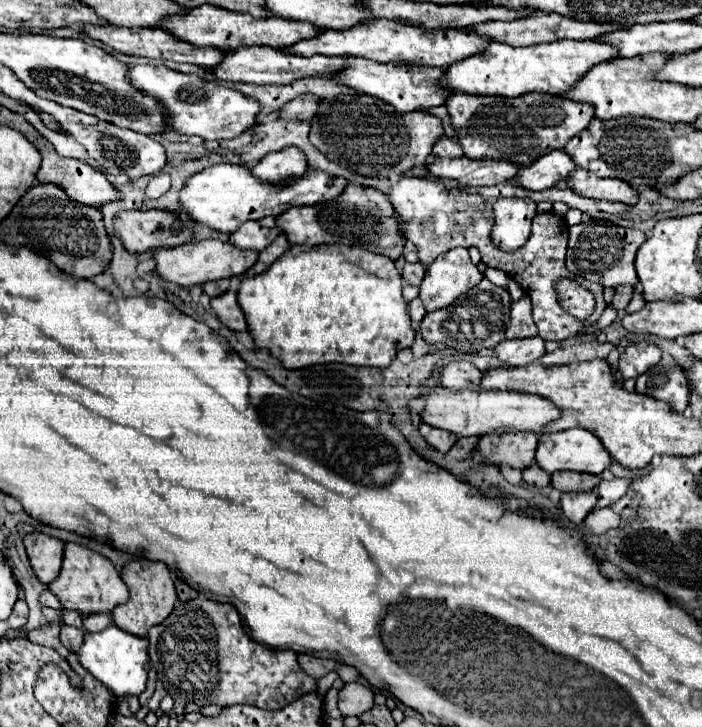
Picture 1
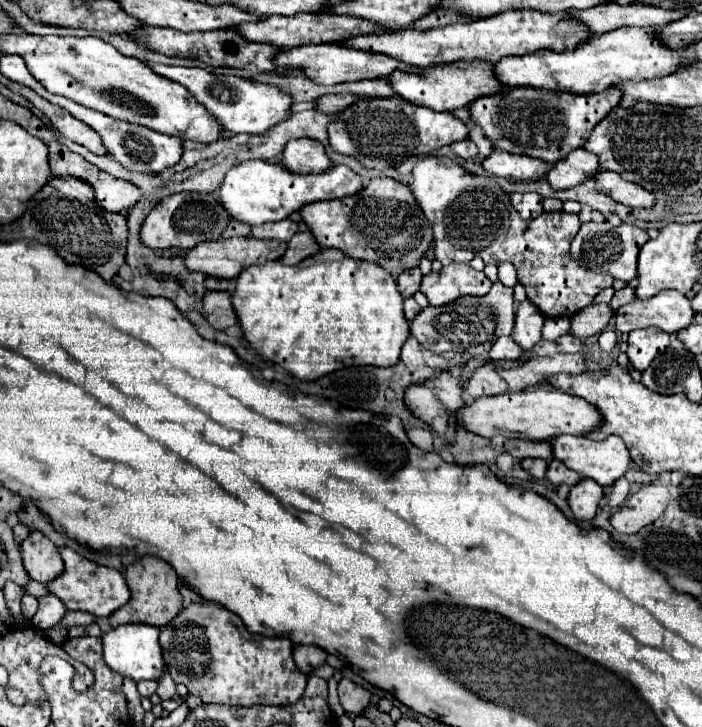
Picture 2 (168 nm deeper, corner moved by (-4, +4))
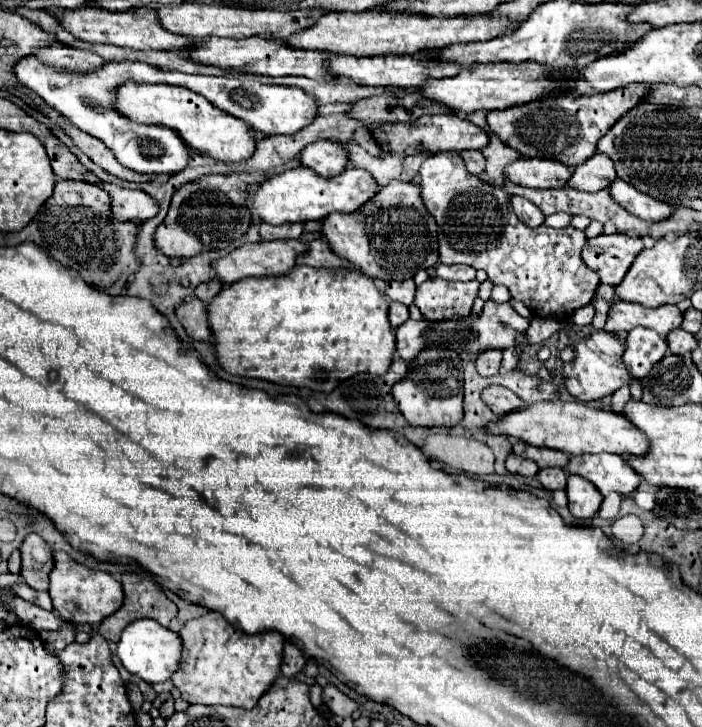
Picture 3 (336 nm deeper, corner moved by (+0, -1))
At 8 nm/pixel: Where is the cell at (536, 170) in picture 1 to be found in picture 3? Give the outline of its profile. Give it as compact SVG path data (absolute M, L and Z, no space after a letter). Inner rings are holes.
M595 153L587 161L575 167L571 179L567 181L567 187L577 191L601 191L609 185L609 181L615 181L615 167L613 161L607 155Z

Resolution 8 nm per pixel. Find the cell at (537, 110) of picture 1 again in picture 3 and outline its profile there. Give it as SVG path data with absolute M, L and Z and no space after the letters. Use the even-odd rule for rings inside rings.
M639 83L599 95L583 95L583 97L547 95L523 105L507 107L501 111L497 109L489 111L487 125L505 145L519 151L523 157L553 159L563 165L575 167L595 153L601 135L605 135L607 129L613 127L613 123L623 113L633 109L645 95L647 85Z

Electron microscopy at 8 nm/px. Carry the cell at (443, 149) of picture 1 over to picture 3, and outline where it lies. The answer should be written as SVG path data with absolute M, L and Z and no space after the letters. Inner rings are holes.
M463 151L459 155L461 155L461 159L465 161L465 165L471 173L481 175L485 171L485 157L481 155L481 151Z

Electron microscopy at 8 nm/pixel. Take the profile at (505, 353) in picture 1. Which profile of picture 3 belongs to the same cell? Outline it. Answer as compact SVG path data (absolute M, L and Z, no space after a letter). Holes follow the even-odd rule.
M499 349L483 351L483 353L477 357L475 365L477 365L477 371L479 371L481 375L485 375L485 377L499 373L499 369L501 369L501 351L499 351Z

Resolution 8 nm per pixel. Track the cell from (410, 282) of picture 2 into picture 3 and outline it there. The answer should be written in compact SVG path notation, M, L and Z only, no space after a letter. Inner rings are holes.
M405 279L405 281L389 281L385 285L385 295L391 301L399 301L403 305L411 305L415 299L415 283L413 279Z

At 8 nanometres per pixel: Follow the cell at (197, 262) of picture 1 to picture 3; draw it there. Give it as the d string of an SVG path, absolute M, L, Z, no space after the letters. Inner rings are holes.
M281 239L281 241L257 241L257 243L243 243L241 247L233 249L223 259L211 261L213 271L223 283L235 283L243 277L265 277L265 275L281 275L289 273L295 267L295 257L305 251L305 245L297 239Z

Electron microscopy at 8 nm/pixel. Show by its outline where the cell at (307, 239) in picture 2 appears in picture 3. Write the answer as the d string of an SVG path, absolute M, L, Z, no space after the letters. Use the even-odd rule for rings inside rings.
M315 239L307 243L305 253L297 255L297 265L309 265L309 267L353 267L349 261L339 259L335 253L331 253L325 239Z

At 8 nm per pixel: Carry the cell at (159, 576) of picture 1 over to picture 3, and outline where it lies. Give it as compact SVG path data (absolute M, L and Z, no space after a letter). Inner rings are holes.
M125 573L121 583L125 591L123 607L99 625L99 633L107 641L115 643L125 625L135 619L155 619L159 625L169 627L169 621L177 615L177 607L165 597L155 581L135 573Z

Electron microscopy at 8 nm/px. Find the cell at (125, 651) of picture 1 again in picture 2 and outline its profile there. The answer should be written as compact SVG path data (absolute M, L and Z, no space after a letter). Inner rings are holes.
M121 624L113 628L111 632L101 636L103 640L103 656L109 668L119 672L121 676L129 676L135 682L139 680L159 680L165 662L163 662L163 650L159 644L159 628L151 624Z

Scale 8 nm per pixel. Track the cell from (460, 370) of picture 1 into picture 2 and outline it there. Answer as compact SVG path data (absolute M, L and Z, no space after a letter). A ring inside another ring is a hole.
M487 364L487 366L481 366L479 370L473 372L467 388L465 388L465 394L479 394L479 396L497 396L497 394L503 394L507 392L509 386L505 384L505 380L495 372L493 364Z

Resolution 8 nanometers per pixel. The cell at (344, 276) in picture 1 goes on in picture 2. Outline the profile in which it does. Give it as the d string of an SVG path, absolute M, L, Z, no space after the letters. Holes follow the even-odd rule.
M334 248L322 249L311 266L285 266L281 262L249 266L235 282L233 310L243 338L265 360L283 366L301 380L319 380L347 366L393 366L399 360L401 346L409 338L403 296L397 290L395 278L373 262L357 262Z

